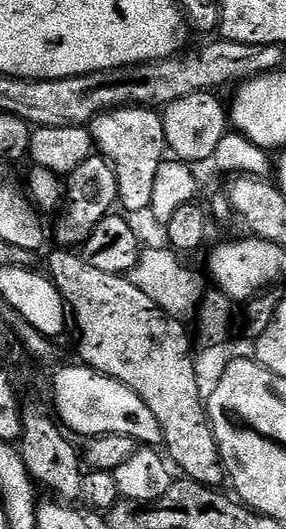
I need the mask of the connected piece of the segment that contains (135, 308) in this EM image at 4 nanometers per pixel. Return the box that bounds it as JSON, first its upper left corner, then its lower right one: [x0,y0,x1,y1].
[47,251,227,485]

